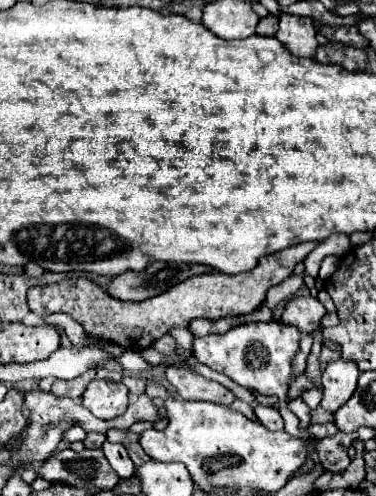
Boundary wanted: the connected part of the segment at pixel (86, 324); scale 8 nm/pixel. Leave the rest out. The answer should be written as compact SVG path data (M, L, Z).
M300 243L288 247L286 251L278 251L274 255L266 255L258 261L252 271L244 271L238 275L222 275L218 271L190 277L178 285L174 285L166 295L158 295L154 299L146 299L146 303L118 303L118 299L110 299L104 289L94 285L88 279L66 279L52 287L34 287L28 293L28 307L38 317L46 317L52 313L68 313L74 321L78 321L90 337L98 337L102 341L116 343L124 349L142 351L150 347L156 339L168 333L172 327L186 327L190 319L222 319L232 315L244 315L256 311L270 287L278 285L304 257L314 249L314 243Z

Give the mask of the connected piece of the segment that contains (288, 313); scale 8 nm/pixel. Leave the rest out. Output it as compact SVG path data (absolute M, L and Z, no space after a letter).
M294 297L286 303L282 313L282 323L294 325L300 329L300 333L308 335L314 329L320 327L322 317L326 315L326 309L320 305L316 297Z

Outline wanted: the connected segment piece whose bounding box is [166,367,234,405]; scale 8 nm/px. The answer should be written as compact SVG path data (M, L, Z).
M168 367L166 377L176 387L178 399L182 401L210 401L210 403L220 403L220 405L230 405L234 401L234 395L230 389L222 387L216 381L204 379L202 375L194 371Z

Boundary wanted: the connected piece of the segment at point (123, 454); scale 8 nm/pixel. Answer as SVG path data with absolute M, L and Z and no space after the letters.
M104 443L102 451L106 455L106 459L110 461L112 469L118 473L120 479L130 479L134 475L134 463L128 457L128 451L124 449L124 445L114 445L114 443Z

